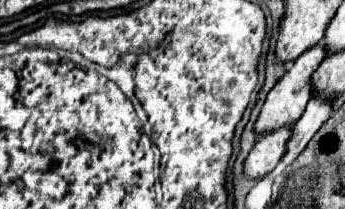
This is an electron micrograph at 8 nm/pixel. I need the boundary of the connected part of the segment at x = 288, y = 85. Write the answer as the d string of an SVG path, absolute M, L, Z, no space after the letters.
M319 43L315 47L311 47L309 51L305 51L299 59L293 61L291 69L277 81L277 85L269 91L267 95L267 101L261 109L261 115L255 123L255 131L257 135L263 135L267 131L273 131L277 127L283 127L283 125L293 125L301 113L305 111L305 105L309 101L309 97L313 97L313 85L311 85L311 75L315 73L315 69L321 65L321 61L327 57L327 49L325 49L325 43Z

